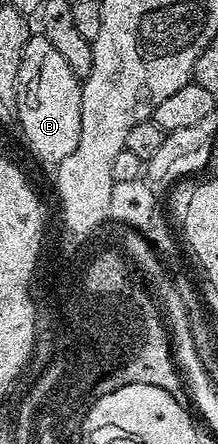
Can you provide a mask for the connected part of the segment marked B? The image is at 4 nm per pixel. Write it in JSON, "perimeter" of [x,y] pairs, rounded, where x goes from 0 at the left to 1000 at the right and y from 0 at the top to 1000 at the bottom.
{"perimeter":[[[188,74],[147,77],[115,101],[115,119],[96,119],[96,155],[78,164],[73,245],[87,250],[83,293],[106,293],[106,313],[124,331],[197,367],[261,372],[353,336],[353,318],[372,309],[372,180],[317,155],[317,137],[225,101],[225,92]]]}

